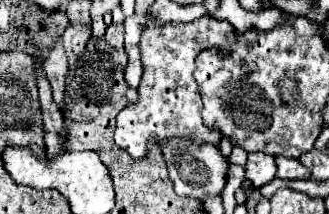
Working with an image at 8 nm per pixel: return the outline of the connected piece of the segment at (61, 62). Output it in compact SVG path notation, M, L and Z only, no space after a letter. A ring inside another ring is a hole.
M60 41L50 51L50 55L48 55L46 63L44 63L44 73L46 73L46 79L52 85L52 93L54 93L56 105L64 107L64 89L66 89L66 75L68 75L68 59L66 59L66 53L64 53Z

